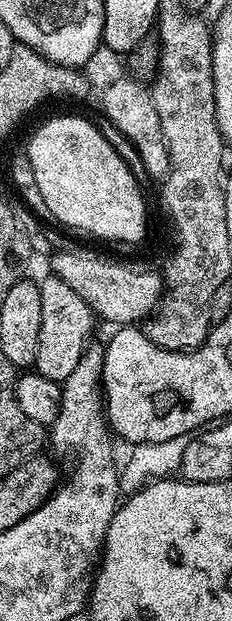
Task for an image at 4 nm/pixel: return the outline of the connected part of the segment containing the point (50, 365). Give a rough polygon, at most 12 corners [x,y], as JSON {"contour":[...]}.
{"contour":[[62,278],[39,281],[42,330],[34,368],[70,378],[94,313]]}

